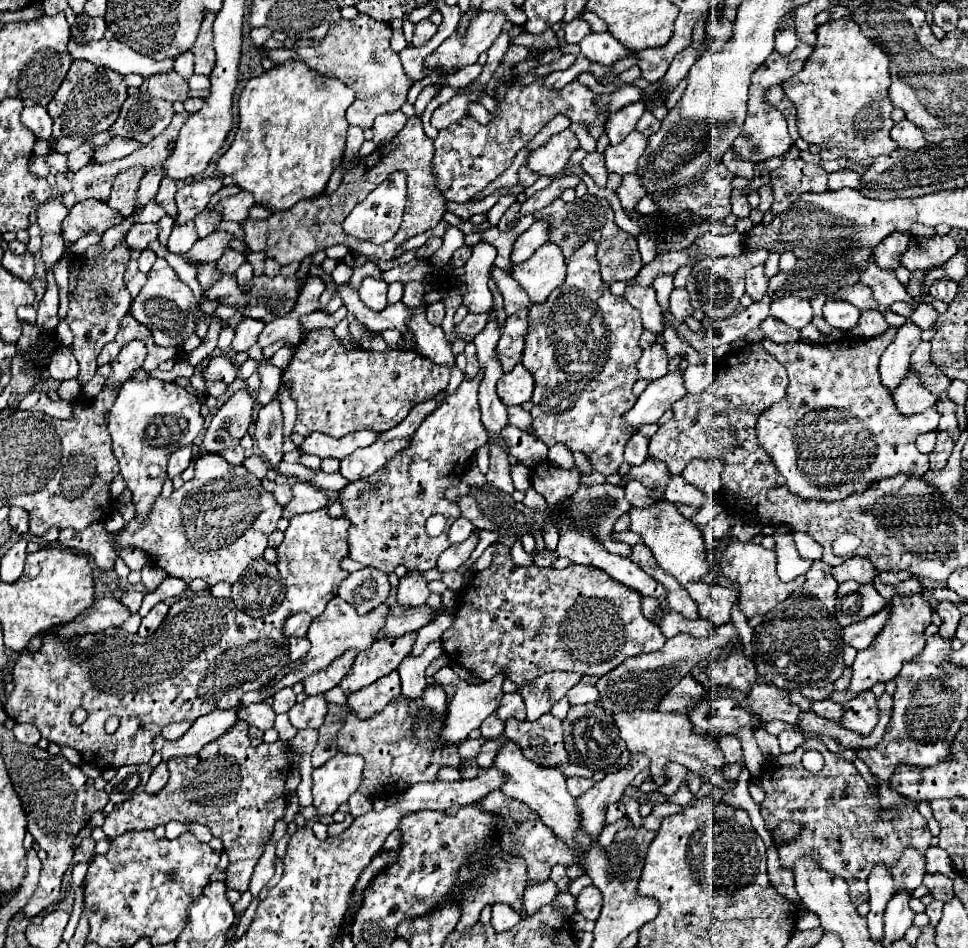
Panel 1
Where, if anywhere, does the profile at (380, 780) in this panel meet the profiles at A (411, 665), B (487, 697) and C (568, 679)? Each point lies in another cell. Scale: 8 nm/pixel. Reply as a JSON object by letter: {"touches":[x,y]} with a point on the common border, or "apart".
{"A":{"touches":[417,695]},"B":{"touches":[444,726]},"C":"apart"}

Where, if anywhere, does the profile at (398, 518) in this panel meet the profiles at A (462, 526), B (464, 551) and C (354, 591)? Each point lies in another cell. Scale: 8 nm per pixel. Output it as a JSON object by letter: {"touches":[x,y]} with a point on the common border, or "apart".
{"A":{"touches":[450,528]},"B":{"touches":[441,553]},"C":{"touches":[376,569]}}

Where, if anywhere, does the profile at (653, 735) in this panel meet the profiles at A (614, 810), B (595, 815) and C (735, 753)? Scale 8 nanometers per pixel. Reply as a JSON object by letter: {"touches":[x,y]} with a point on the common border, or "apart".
{"A":"apart","B":{"touches":[644,755]},"C":{"touches":[721,750]}}

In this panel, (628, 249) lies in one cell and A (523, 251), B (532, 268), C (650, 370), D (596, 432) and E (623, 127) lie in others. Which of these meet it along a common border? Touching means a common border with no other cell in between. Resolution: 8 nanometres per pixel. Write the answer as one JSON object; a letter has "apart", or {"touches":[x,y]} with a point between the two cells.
{"A":{"touches":[549,224]},"B":{"touches":[560,248]},"C":"apart","D":{"touches":[596,257]},"E":"apart"}

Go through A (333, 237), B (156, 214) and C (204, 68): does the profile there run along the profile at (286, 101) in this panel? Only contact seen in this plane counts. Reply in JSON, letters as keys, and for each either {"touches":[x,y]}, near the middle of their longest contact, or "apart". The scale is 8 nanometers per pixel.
{"A":{"touches":[299,201]},"B":"apart","C":"apart"}

